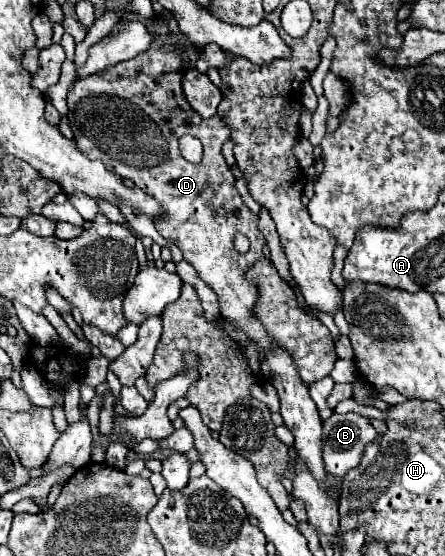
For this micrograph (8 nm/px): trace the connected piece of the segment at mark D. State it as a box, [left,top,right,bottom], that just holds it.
[68,38,326,478]

